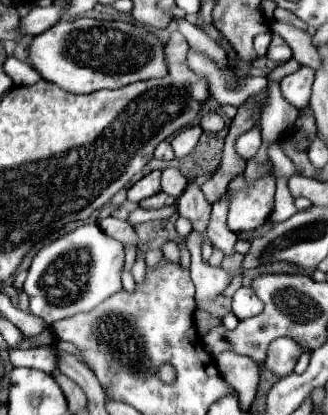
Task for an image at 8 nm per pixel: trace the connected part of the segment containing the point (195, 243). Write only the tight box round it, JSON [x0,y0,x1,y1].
[187,231,231,301]

